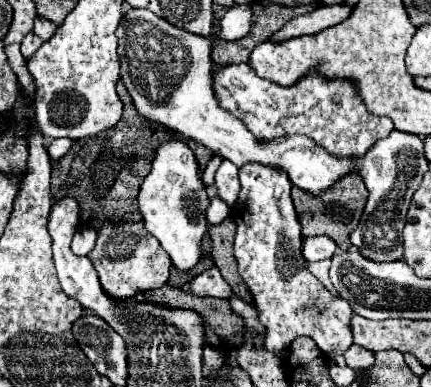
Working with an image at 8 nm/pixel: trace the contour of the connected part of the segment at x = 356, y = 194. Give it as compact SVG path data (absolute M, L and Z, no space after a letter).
M348 175L348 177L340 179L340 183L334 183L332 189L328 189L320 197L314 197L314 195L298 189L298 187L292 187L292 199L294 199L294 207L298 211L300 223L302 223L302 235L304 237L328 235L330 239L334 239L334 243L342 251L350 249L350 239L348 237L356 229L356 225L362 217L366 197L368 197L368 191L366 191L362 179L358 179L358 175Z

